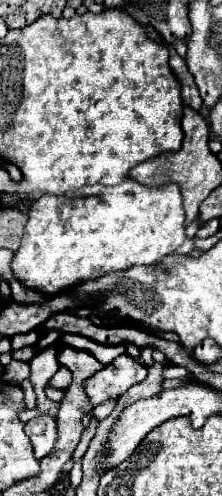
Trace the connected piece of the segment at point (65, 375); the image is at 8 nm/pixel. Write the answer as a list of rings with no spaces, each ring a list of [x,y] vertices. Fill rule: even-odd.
[[[59,368],[57,374],[49,380],[49,384],[55,386],[57,390],[63,390],[63,388],[67,388],[71,384],[71,374],[67,372],[67,368]]]

